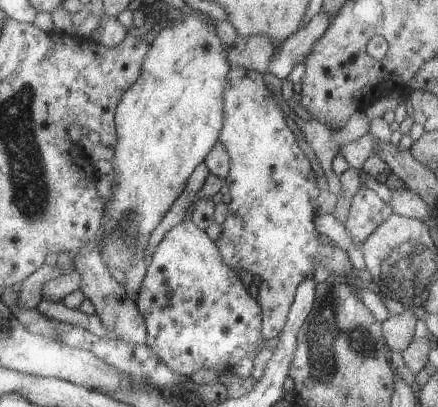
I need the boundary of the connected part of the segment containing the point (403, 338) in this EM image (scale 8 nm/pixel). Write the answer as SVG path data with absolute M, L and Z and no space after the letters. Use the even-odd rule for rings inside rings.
M412 306L408 311L389 317L384 322L384 339L388 341L387 345L394 353L402 353L414 339L417 318L413 312L417 309L420 307Z

